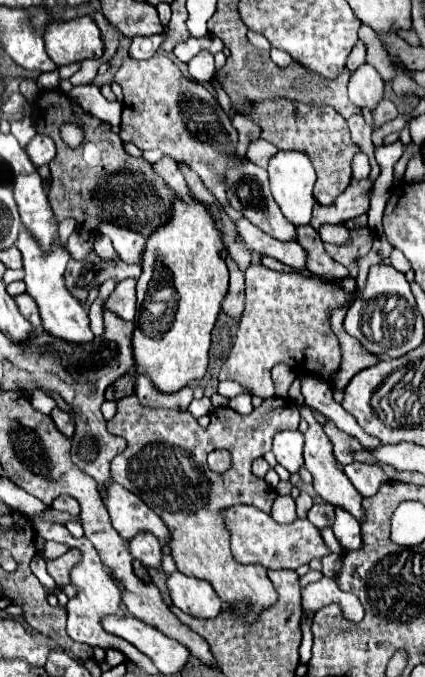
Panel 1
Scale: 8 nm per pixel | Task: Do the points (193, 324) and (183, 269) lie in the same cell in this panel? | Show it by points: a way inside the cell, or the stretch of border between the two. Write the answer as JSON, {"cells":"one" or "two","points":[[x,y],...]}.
{"cells":"one","points":[[197,296]]}

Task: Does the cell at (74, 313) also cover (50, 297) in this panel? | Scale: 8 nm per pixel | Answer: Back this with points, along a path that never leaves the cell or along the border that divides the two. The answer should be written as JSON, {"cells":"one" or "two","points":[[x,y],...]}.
{"cells":"one","points":[[70,312]]}

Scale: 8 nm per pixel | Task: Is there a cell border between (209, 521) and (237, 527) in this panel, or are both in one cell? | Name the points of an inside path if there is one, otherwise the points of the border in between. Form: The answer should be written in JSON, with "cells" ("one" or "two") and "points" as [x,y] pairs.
{"cells":"two","points":[[253,564],[243,564],[233,558],[230,551],[230,536],[223,519],[220,517],[220,511],[231,506],[249,505],[263,512],[270,513]]}

